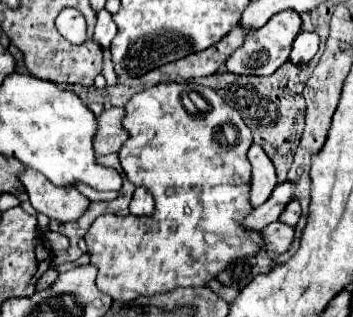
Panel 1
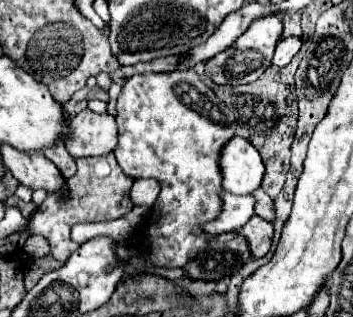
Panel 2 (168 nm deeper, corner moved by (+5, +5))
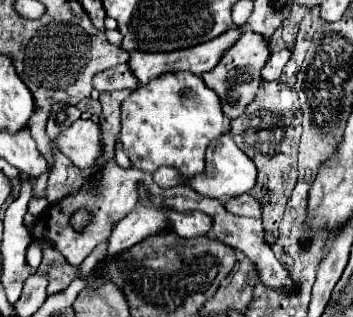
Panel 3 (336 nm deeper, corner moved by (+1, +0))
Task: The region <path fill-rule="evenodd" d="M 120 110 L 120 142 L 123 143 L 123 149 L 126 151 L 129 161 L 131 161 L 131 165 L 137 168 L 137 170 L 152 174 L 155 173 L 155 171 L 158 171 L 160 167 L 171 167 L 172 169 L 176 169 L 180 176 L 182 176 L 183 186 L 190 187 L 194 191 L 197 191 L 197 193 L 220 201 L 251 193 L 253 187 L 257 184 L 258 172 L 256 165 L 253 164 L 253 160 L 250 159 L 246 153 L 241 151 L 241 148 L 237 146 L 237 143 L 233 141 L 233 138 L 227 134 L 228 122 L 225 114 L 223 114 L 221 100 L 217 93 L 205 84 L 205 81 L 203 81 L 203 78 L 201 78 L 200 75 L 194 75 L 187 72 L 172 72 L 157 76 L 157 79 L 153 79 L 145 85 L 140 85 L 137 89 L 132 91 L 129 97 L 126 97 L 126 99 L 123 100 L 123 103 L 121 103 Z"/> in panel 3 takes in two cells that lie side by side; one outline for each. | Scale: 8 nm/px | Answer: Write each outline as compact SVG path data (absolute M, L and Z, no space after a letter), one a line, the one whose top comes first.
M187 72L166 73L140 85L123 100L120 110L120 142L123 143L131 165L150 174L158 171L160 167L171 167L182 176L182 184L186 187L190 187L195 176L205 174L209 144L227 134L228 122L217 93L205 84L200 75Z
M230 135L213 140L206 151L206 171L202 176L195 176L190 182L190 188L197 193L218 199L220 201L251 193L257 184L257 167L253 160L241 151Z

